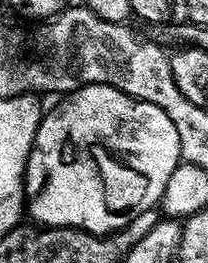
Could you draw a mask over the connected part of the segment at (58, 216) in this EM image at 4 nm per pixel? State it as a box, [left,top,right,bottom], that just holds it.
[24,84,182,236]

